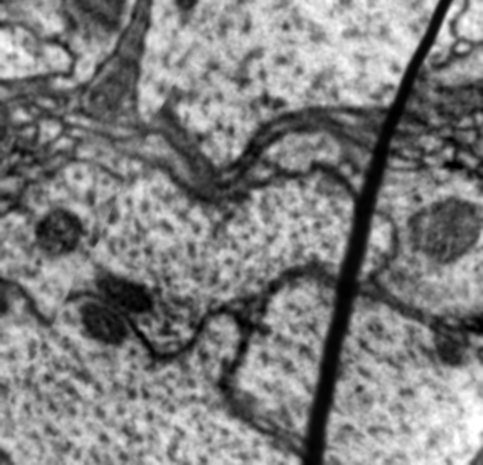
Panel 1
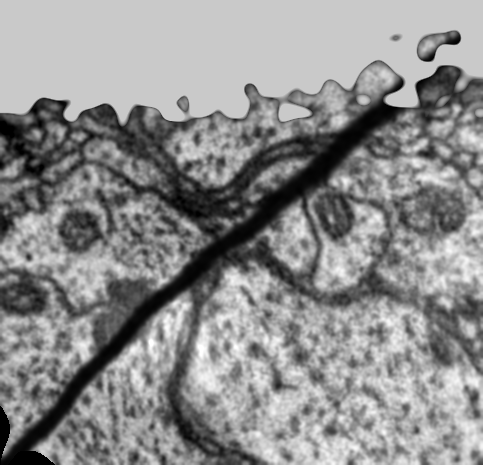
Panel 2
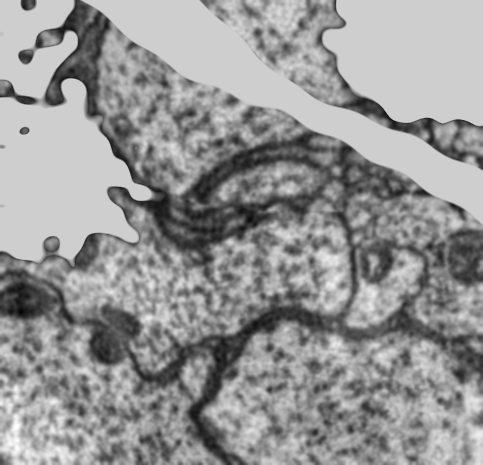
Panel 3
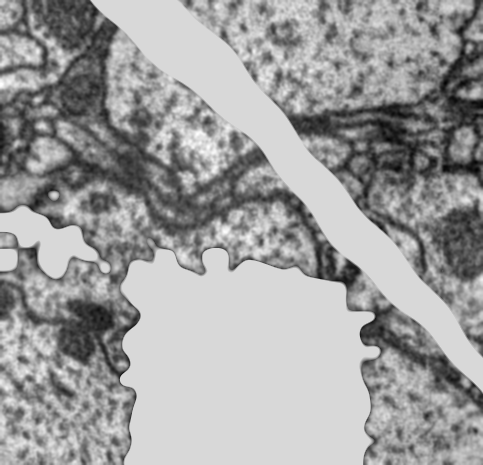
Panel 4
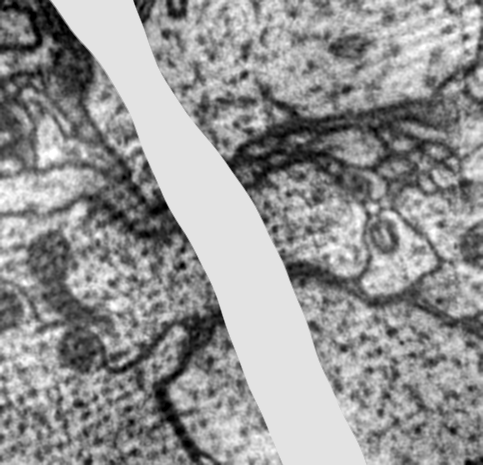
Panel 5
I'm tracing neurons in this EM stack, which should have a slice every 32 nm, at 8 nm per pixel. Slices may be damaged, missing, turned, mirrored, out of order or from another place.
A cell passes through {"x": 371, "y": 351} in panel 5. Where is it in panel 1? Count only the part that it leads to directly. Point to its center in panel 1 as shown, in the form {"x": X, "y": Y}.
{"x": 374, "y": 392}

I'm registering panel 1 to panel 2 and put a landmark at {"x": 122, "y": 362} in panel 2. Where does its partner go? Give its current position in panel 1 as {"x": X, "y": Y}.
{"x": 158, "y": 376}

